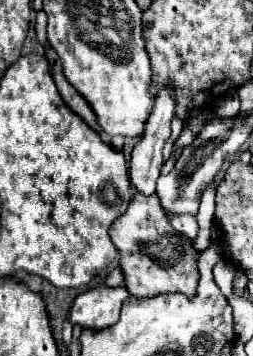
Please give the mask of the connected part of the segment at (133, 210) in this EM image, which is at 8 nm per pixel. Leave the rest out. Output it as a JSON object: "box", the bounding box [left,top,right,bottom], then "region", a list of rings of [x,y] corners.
{"box":[110,193,200,297],"region":[[[136,193],[122,217],[118,217],[110,229],[110,237],[116,249],[122,255],[120,267],[126,277],[126,289],[134,297],[154,297],[162,293],[184,293],[194,297],[198,287],[198,257],[200,251],[194,247],[194,241],[182,237],[172,229],[158,195],[142,197]]]}

